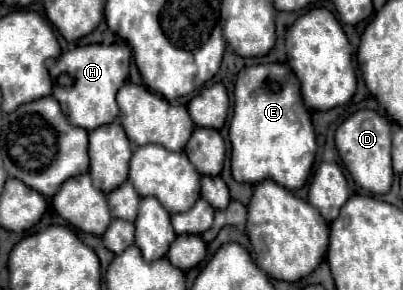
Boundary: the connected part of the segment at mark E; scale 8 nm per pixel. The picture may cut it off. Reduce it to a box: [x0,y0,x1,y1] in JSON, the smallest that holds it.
[229,64,317,190]

